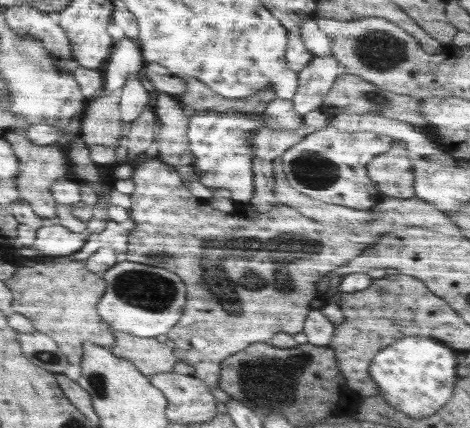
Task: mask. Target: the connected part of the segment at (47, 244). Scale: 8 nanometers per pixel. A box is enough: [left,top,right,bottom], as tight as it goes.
[35,225,83,255]

